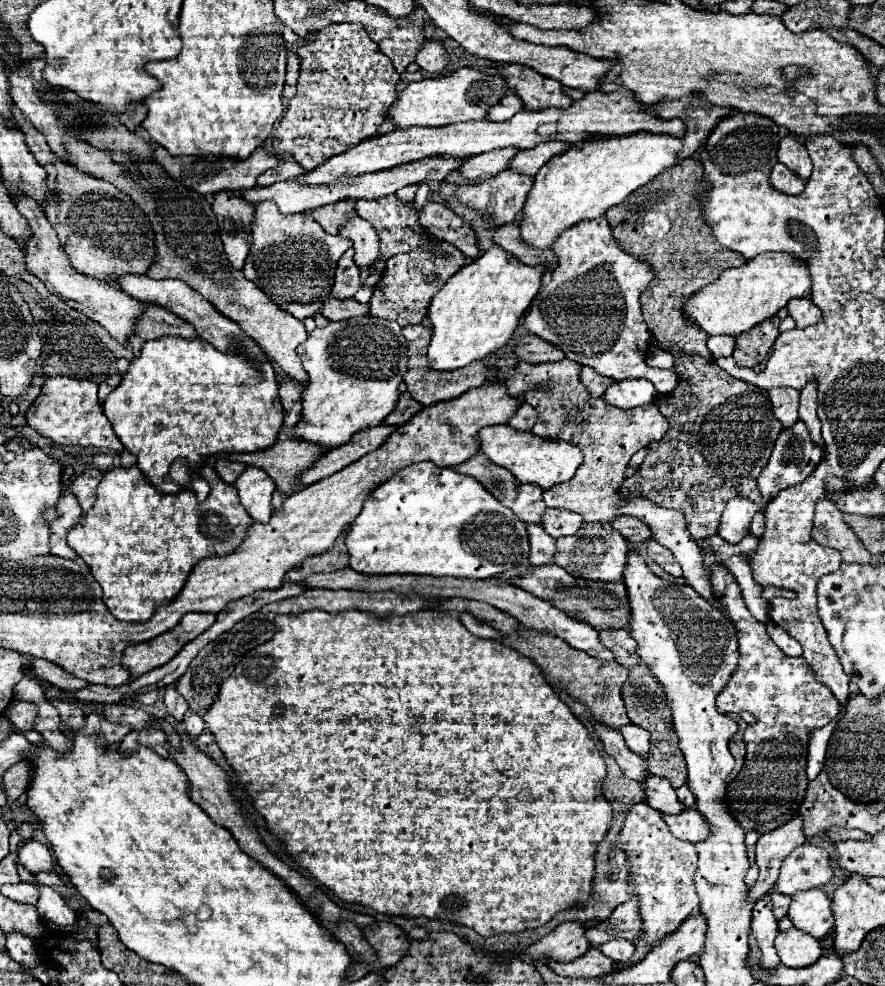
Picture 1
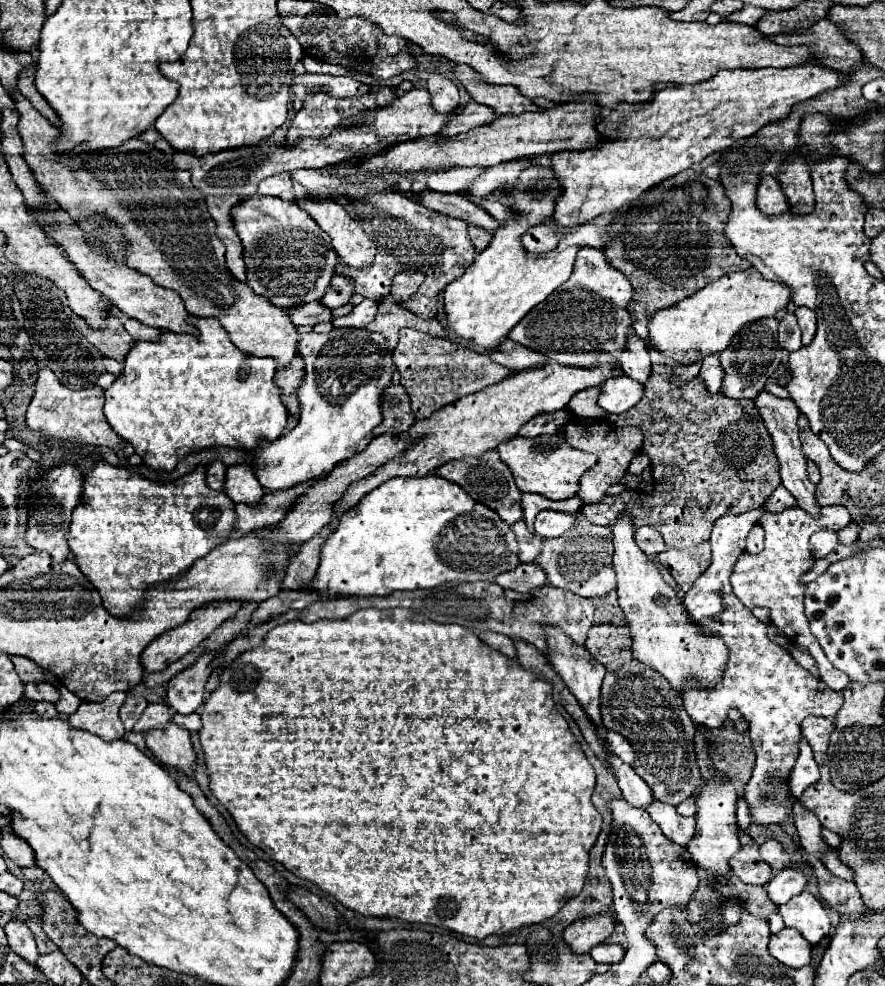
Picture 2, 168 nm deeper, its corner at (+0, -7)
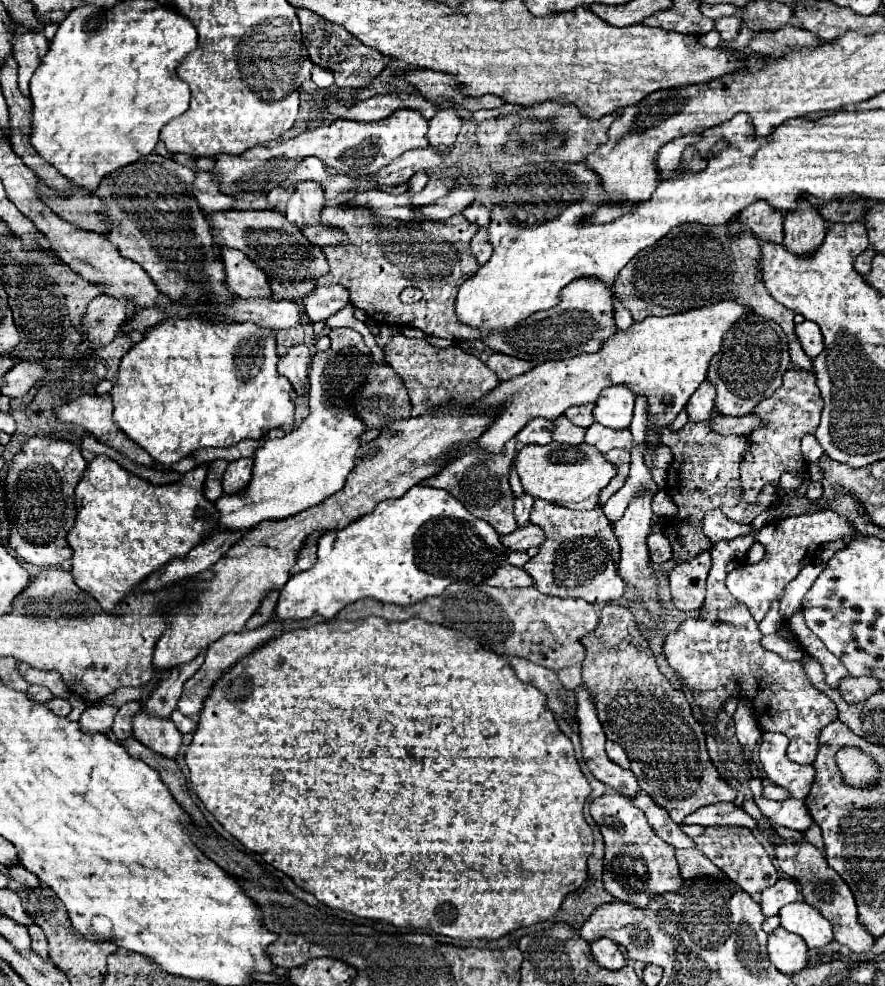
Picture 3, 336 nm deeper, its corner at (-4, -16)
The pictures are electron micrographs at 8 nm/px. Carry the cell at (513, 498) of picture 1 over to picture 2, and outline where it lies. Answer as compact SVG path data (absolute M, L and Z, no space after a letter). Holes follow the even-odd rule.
M486 451L480 457L464 457L464 459L454 459L450 463L444 463L442 467L436 469L436 475L460 485L474 501L484 503L486 507L490 507L492 511L498 513L498 517L502 521L506 521L508 525L514 525L516 521L522 519L522 507L520 507L520 489L516 487L510 469L502 463L498 451Z

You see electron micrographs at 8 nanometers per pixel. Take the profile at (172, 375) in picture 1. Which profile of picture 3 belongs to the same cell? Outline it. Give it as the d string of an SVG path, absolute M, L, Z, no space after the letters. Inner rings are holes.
M168 318L160 324L156 324L142 342L134 344L128 354L122 358L120 362L120 372L118 372L118 380L110 392L112 402L114 402L114 424L118 424L118 428L122 432L126 432L126 436L130 440L134 440L136 444L140 444L140 448L144 448L156 462L160 462L162 466L170 468L172 464L176 464L178 460L186 458L188 454L192 454L198 448L226 448L226 446L236 446L240 440L252 438L264 438L272 428L288 428L294 424L294 402L292 402L292 384L278 374L276 364L278 364L278 352L276 352L276 340L270 334L270 330L264 330L252 322L218 322L218 320L206 320L204 318Z

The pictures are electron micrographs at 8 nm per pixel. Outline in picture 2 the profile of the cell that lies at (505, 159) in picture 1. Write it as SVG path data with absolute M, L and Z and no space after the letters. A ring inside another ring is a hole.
M452 167L428 173L426 185L438 193L460 193L464 185L482 173L480 167Z

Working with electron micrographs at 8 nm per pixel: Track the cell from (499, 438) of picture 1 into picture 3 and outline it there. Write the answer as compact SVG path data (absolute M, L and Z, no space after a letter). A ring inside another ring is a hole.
M552 442L546 446L538 446L538 444L522 446L514 458L514 468L520 476L526 494L572 510L596 508L600 490L616 474L616 468L610 462L606 462L602 452L598 452L594 446L590 444L568 446L560 442Z

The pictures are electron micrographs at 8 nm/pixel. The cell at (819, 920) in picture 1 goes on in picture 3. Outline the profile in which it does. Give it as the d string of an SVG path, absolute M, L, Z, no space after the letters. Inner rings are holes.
M792 902L790 906L784 906L778 916L780 926L792 934L798 934L808 948L822 948L832 940L830 922L806 902Z

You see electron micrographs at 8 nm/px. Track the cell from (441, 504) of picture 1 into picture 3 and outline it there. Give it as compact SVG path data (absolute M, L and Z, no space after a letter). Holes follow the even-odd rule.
M416 484L402 498L380 502L374 512L354 520L344 530L324 532L318 540L318 562L314 568L292 576L276 604L278 620L302 620L322 616L332 620L342 608L362 598L376 598L380 602L410 606L428 596L440 596L452 582L474 582L490 578L500 566L506 564L508 552L502 548L500 564L500 534L490 524L472 516L454 496L446 490Z

